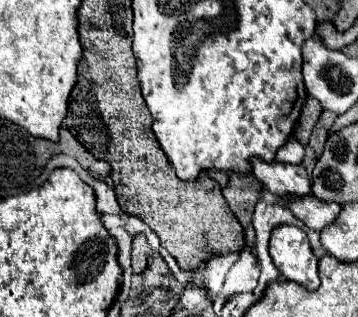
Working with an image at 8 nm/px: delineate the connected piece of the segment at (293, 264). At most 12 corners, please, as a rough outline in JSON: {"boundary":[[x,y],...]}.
{"boundary":[[274,228],[270,256],[286,280],[320,286],[300,228]]}

